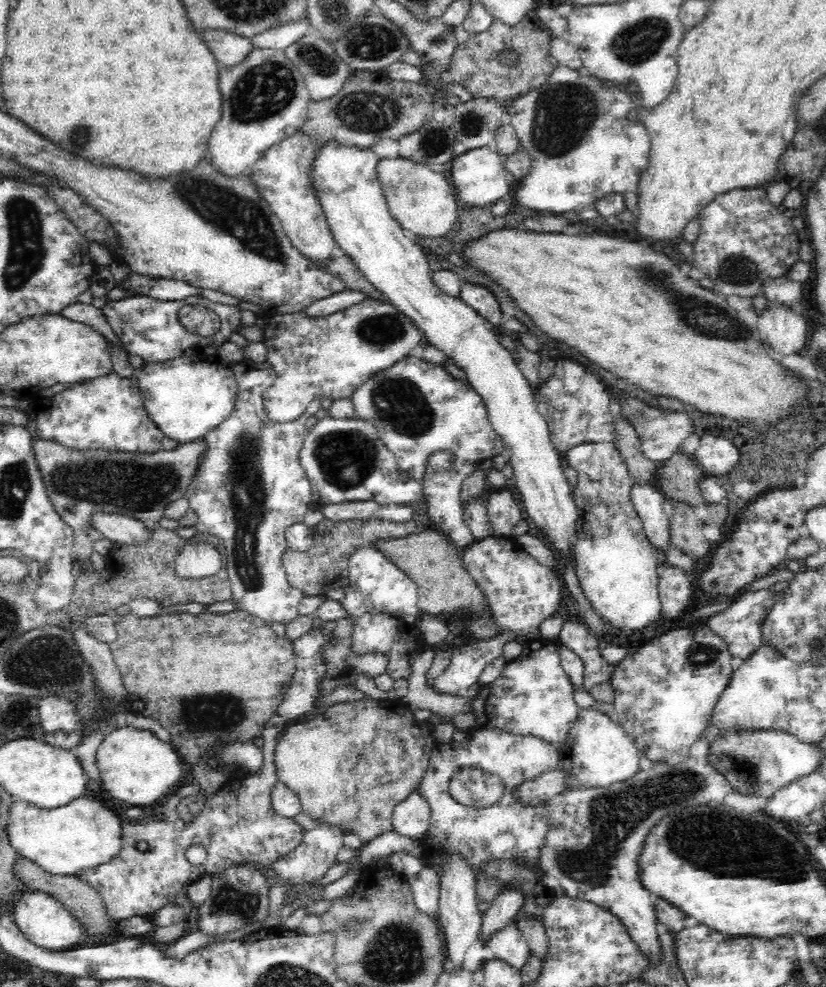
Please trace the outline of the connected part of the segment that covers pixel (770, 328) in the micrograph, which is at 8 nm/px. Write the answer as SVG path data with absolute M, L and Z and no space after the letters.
M780 306L778 310L764 310L758 318L760 339L772 346L772 350L784 356L803 352L809 340L806 320L792 308Z

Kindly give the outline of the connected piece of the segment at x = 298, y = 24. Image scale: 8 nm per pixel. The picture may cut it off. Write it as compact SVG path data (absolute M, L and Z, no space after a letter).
M309 17L296 20L296 22L286 22L282 26L265 30L251 38L253 48L264 48L274 50L284 50L287 46L294 44L305 35L309 24Z

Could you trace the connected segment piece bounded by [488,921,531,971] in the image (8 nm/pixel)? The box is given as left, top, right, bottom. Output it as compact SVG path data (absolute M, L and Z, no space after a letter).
M514 921L492 934L488 948L492 950L494 958L504 958L504 962L512 964L512 968L519 971L528 962L528 954L531 952L527 940Z

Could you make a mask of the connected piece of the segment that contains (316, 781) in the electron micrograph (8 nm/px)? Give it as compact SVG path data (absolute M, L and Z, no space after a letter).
M363 699L359 701L346 701L324 707L326 712L320 714L316 711L316 716L312 720L304 721L304 724L296 723L296 720L289 724L282 735L278 739L276 744L276 750L274 750L274 765L276 765L276 775L278 781L288 786L292 793L296 793L301 802L301 810L303 814L313 820L326 822L327 824L339 827L344 831L344 834L354 833L359 836L362 842L368 842L374 840L376 836L390 832L393 830L392 818L395 807L402 802L408 795L418 789L418 786L422 783L426 770L428 769L430 758L438 744L437 740L432 735L435 724L431 721L418 723L414 718L413 711L408 710L403 704L397 701L390 700L374 700Z

